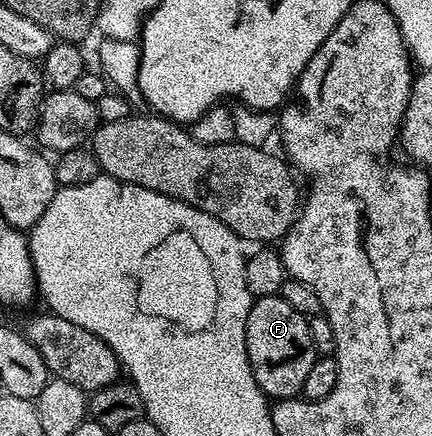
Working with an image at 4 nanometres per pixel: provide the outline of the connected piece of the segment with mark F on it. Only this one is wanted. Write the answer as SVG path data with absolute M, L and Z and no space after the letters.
M280 294L261 296L253 299L252 309L246 318L246 354L250 358L250 366L258 386L264 395L273 401L290 400L299 397L304 391L304 383L310 375L310 366L318 358L314 338L310 338L309 317L298 313Z

